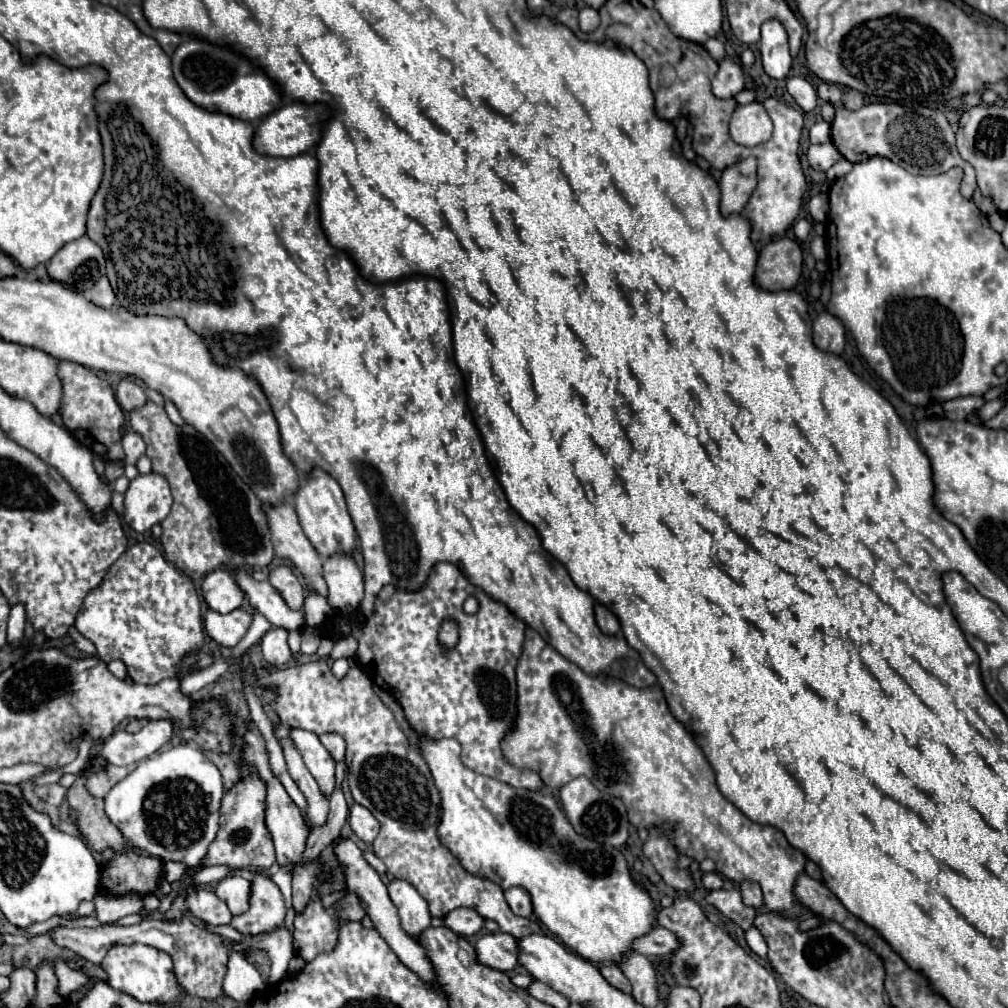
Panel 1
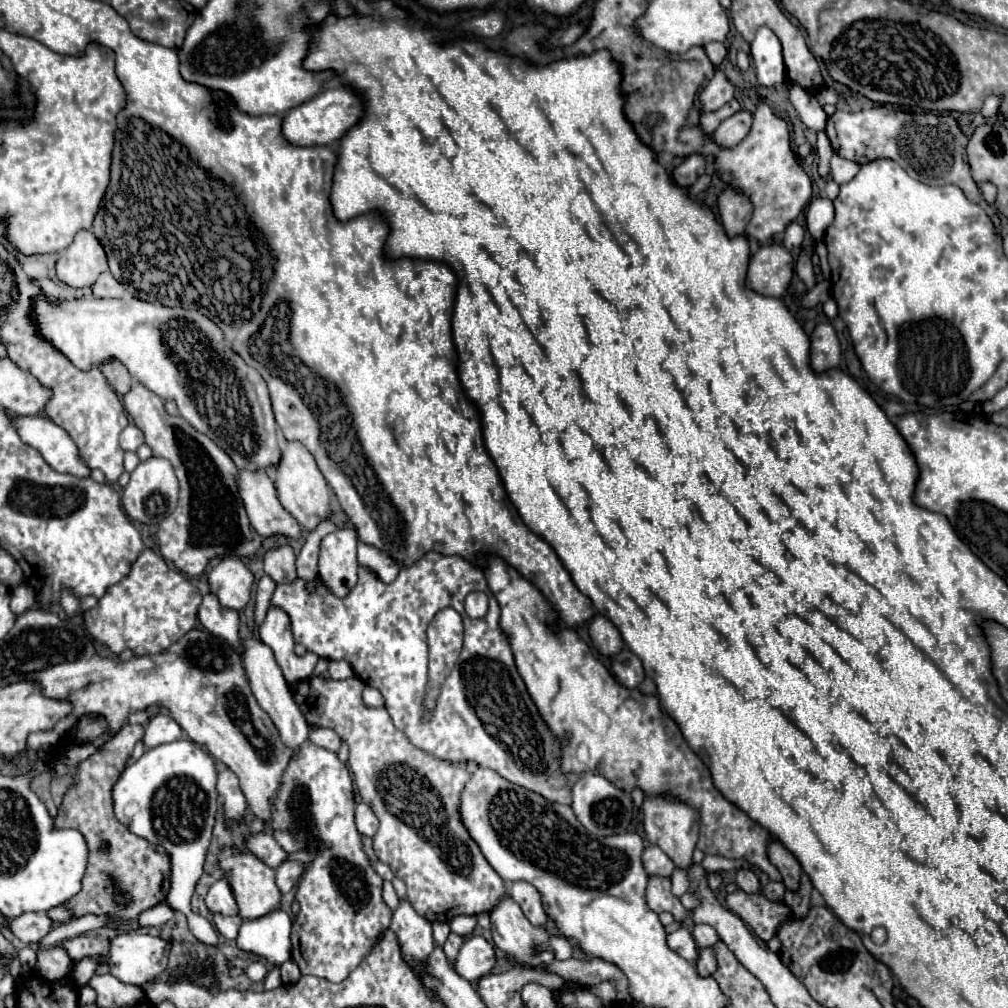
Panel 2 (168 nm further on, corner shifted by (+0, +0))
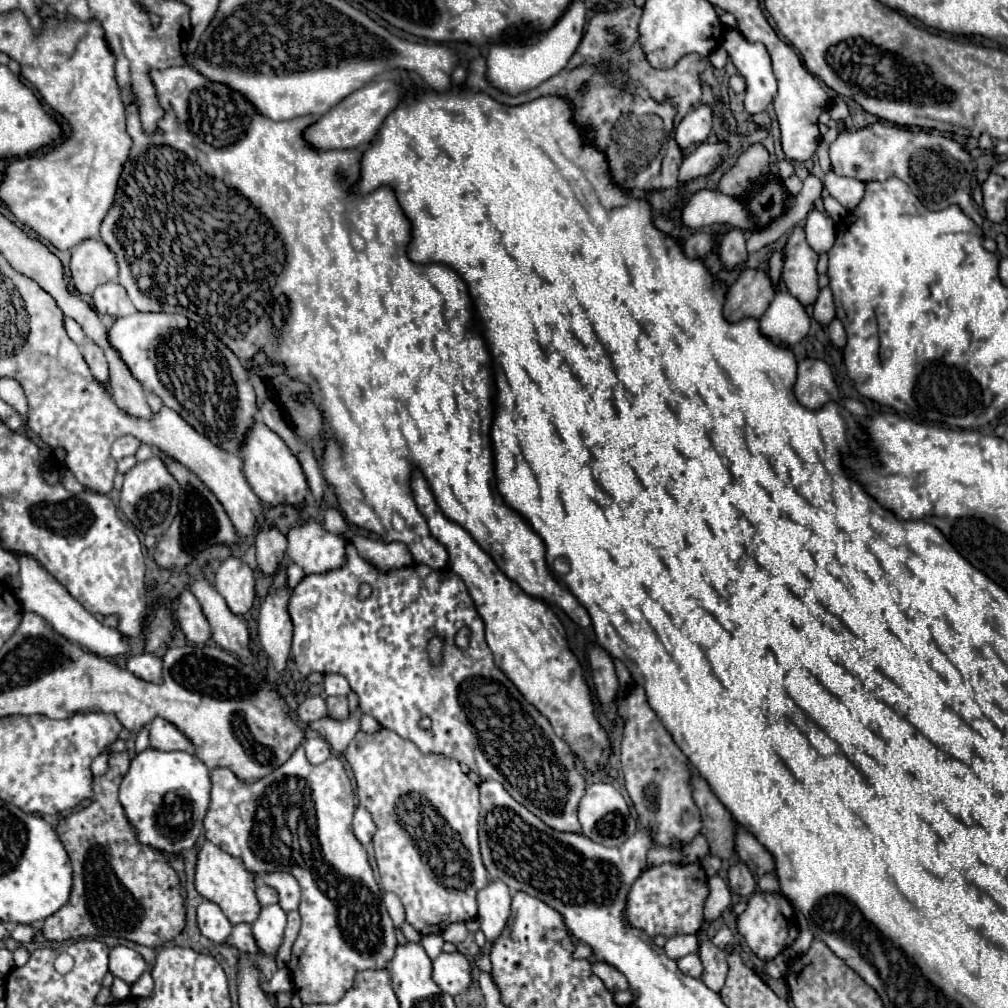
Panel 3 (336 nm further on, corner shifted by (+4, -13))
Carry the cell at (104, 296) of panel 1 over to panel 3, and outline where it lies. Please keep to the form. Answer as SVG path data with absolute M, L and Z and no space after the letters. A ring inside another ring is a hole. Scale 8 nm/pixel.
M107 282L103 286L97 286L93 292L93 302L95 302L95 310L99 314L107 314L107 316L117 316L119 314L119 306L121 302L127 298L125 288L117 282Z

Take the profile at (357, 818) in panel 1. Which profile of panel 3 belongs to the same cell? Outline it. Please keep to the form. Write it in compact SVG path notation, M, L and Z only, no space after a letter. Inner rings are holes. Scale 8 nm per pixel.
M357 806L355 818L353 818L353 832L355 832L357 840L359 840L361 844L371 842L375 830L377 830L377 826L375 826L375 822L373 822L371 812L369 812L365 806Z

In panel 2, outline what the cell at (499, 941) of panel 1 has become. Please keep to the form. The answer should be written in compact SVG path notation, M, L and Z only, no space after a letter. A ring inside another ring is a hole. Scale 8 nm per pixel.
M471 937L463 943L453 967L463 979L473 983L495 967L495 947L485 937Z

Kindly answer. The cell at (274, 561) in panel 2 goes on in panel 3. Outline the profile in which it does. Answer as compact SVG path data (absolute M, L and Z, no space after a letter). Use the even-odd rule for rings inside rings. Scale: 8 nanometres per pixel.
M267 526L267 528L261 528L257 532L255 548L257 548L257 564L259 564L259 568L265 574L273 576L273 572L277 572L277 568L285 560L287 538L277 528Z

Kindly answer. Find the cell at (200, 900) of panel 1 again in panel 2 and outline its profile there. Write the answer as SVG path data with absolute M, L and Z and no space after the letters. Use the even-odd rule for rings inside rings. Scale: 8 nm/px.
M213 913L213 925L215 929L225 937L225 939L235 939L237 937L237 931L241 927L243 919L241 917L225 917L221 913Z

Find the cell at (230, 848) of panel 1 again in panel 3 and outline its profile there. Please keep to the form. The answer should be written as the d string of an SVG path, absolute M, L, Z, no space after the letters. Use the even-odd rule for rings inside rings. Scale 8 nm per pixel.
M273 872L269 876L261 876L263 882L267 886L271 886L273 890L277 890L279 894L279 904L285 912L297 910L299 906L299 898L301 898L301 890L297 880L293 880L293 876L289 876L287 872Z

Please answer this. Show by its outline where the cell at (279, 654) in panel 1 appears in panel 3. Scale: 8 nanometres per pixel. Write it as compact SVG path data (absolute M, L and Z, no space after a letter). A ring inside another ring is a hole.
M281 566L273 574L269 592L259 608L259 640L277 672L283 672L291 652L293 622L289 616L289 598L293 590L287 586L287 568Z

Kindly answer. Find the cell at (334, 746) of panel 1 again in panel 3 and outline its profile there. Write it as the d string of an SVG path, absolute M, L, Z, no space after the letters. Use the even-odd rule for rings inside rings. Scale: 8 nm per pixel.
M311 736L305 740L305 752L307 752L307 760L311 764L321 764L331 756L329 744L319 736Z

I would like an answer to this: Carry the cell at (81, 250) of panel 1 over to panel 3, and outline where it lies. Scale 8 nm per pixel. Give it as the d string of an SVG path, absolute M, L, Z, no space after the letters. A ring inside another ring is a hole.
M97 238L83 240L73 248L71 258L71 276L75 288L83 294L93 294L93 290L109 280L115 280L119 266L115 254L109 246Z

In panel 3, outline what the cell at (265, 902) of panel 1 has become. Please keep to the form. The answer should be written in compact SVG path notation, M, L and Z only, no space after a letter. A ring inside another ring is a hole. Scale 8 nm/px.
M205 840L203 846L199 848L197 864L195 864L195 890L203 898L215 902L225 912L225 916L233 926L241 922L253 924L253 920L257 918L257 912L261 912L261 906L257 904L257 898L255 898L255 880L257 876L253 876L253 872L245 872L245 866L241 864L241 860L229 856L209 840Z

